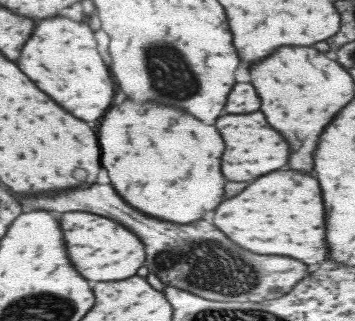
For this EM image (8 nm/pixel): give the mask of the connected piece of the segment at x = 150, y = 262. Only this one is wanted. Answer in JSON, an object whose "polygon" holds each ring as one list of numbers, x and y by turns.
{"polygon":[[93,183,91,187,77,187,71,191,59,191,59,195,37,195,35,199,17,197,21,205,49,209,49,211,87,211,95,215,103,215,107,219,117,221,119,225,127,227,135,233,141,243,145,245,145,267,153,275,161,279,161,283,169,283,183,291,203,297,211,301,251,301,259,303,263,299,277,299,285,295,306,275,307,267,295,259,287,257,267,257,255,255,251,251,239,249,231,243,217,227,199,221,189,225,175,225,175,223,161,223,157,219,143,217,139,211,133,211,115,195,111,193,111,185]]}

